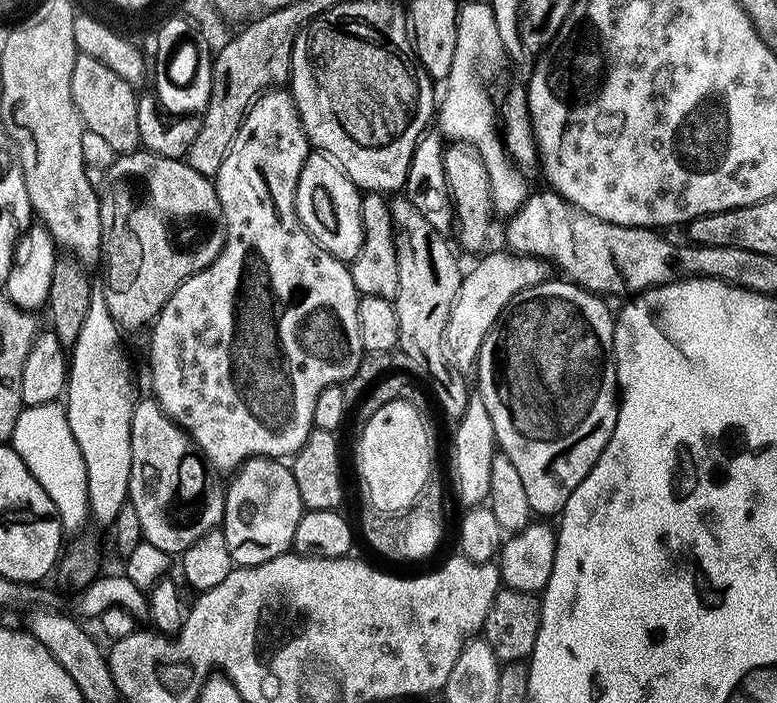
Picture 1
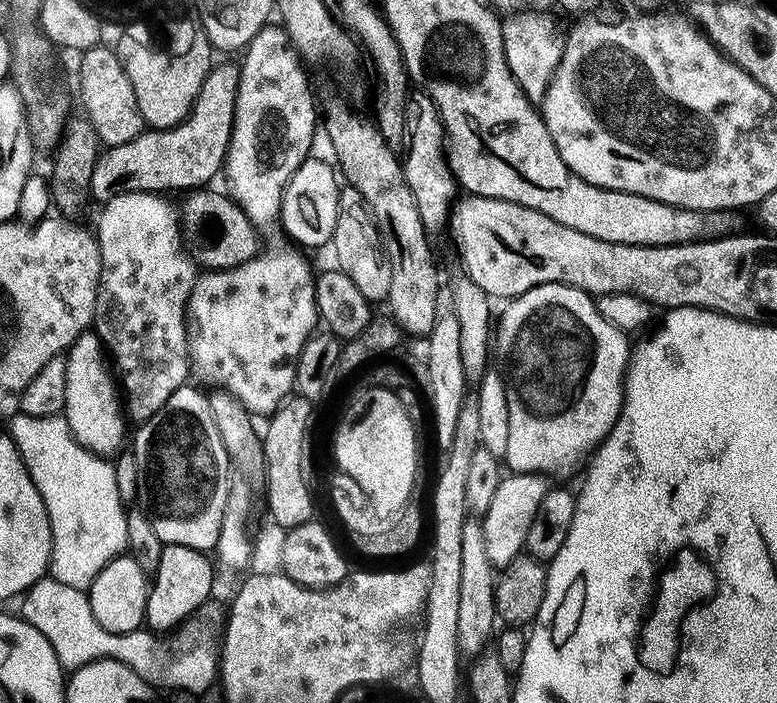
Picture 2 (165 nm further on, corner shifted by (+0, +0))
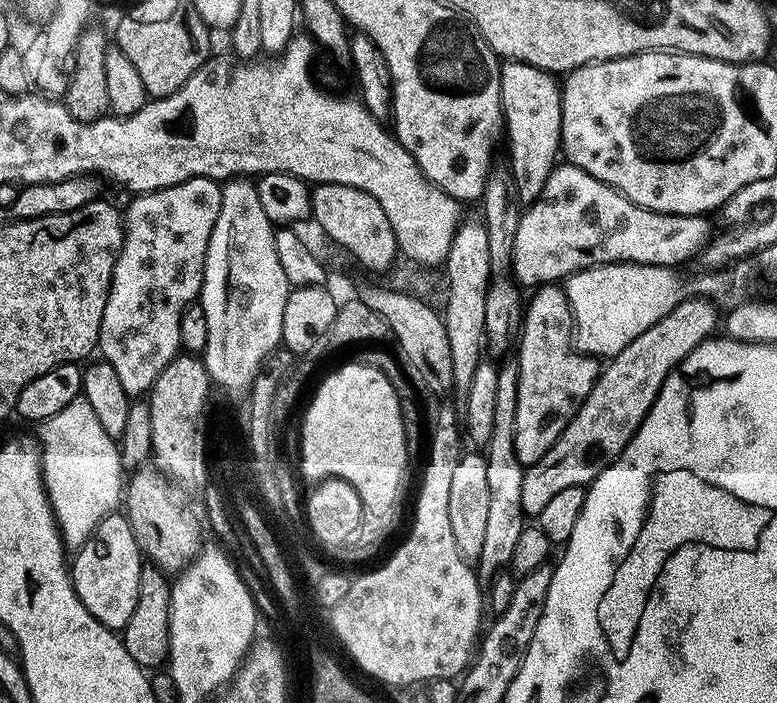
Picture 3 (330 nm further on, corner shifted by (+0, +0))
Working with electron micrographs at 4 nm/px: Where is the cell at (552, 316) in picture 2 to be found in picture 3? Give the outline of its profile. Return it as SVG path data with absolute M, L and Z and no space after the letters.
M555 283L537 287L528 300L528 309L524 312L524 329L520 332L520 360L518 359L517 402L513 424L513 446L517 459L524 466L533 464L562 434L562 430L574 418L584 399L596 384L600 375L601 361L597 357L577 352L574 336L570 331L570 313L564 292Z

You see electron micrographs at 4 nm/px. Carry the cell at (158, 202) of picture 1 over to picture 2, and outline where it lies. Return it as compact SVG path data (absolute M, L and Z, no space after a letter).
M192 190L183 197L179 214L186 251L204 270L238 268L261 251L261 237L231 195L208 191L212 190Z

